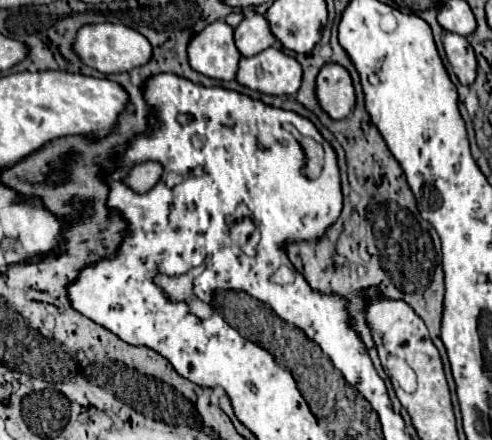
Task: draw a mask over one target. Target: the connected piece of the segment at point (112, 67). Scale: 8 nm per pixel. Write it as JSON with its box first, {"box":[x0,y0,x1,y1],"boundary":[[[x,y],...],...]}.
{"box":[72,23,152,75],"boundary":[[[96,23],[96,25],[82,25],[76,33],[76,39],[72,43],[72,51],[84,61],[84,65],[110,75],[110,73],[122,73],[130,71],[138,65],[144,65],[152,57],[152,47],[148,45],[148,39],[134,29],[128,29],[126,25],[114,25],[114,23]]]}

